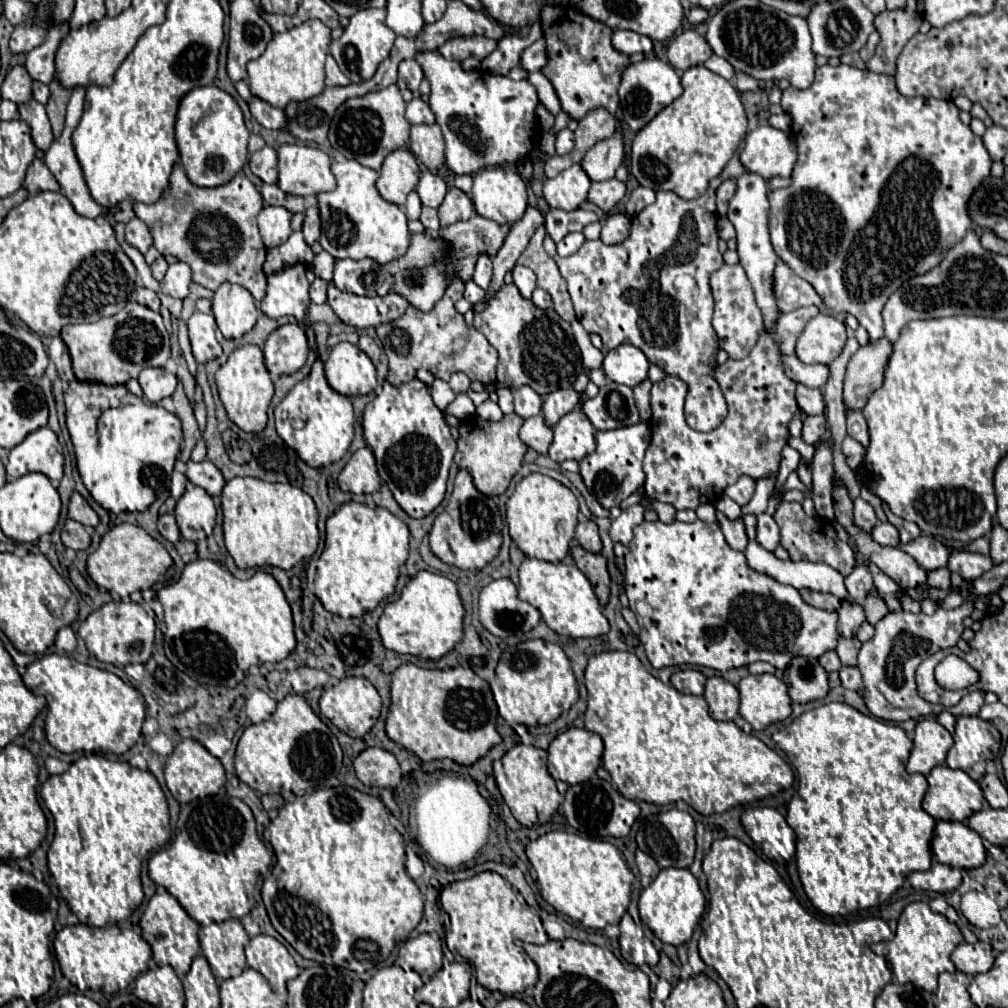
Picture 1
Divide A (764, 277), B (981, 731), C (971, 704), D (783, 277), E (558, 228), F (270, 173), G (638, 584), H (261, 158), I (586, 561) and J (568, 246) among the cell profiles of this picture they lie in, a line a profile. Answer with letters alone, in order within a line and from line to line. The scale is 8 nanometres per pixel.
A
B
C
D
E
F H
G
I
J

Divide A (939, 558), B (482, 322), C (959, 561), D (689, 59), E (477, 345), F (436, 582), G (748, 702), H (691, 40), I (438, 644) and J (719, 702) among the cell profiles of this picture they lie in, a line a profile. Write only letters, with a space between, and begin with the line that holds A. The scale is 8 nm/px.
A
B
C
D H
E
F I
G
J

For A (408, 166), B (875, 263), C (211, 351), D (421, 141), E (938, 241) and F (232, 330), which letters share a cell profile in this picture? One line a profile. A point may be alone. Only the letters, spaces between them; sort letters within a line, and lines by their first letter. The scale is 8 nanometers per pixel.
A
B E
C
D
F

